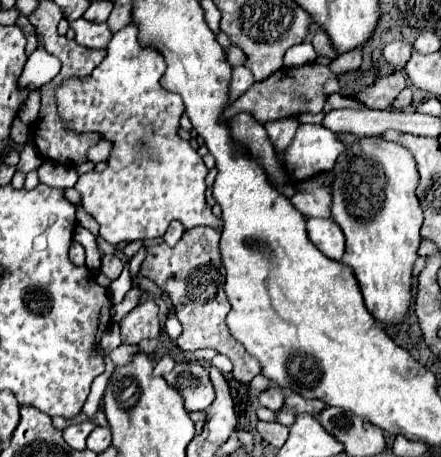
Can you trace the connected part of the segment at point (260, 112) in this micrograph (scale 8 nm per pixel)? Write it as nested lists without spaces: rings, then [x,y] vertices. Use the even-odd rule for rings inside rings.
[[[304,64],[300,68],[282,68],[274,72],[270,78],[256,82],[252,88],[248,88],[230,108],[226,110],[226,118],[232,118],[240,112],[250,112],[260,124],[266,124],[268,120],[282,120],[290,116],[300,116],[300,114],[318,114],[322,112],[326,104],[326,94],[324,94],[324,84],[330,78],[340,78],[340,76],[352,76],[352,72],[346,74],[334,74],[326,64]]]

